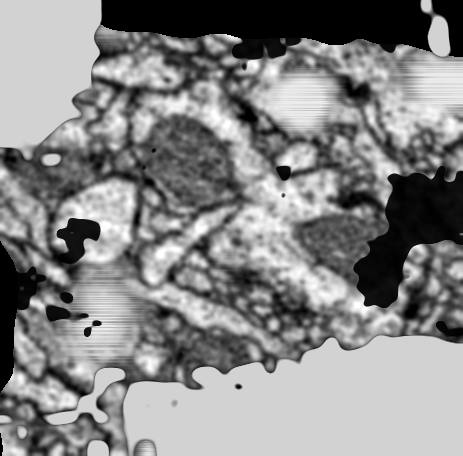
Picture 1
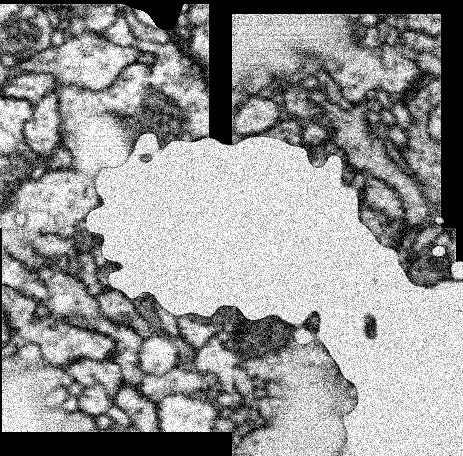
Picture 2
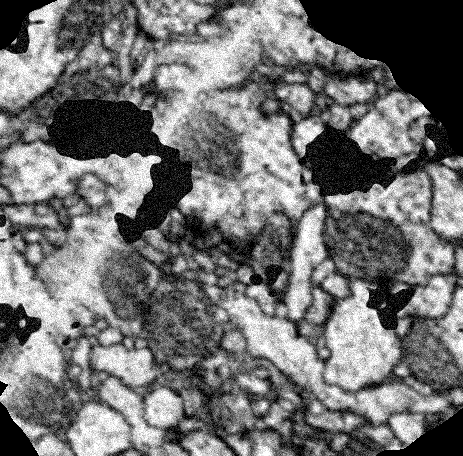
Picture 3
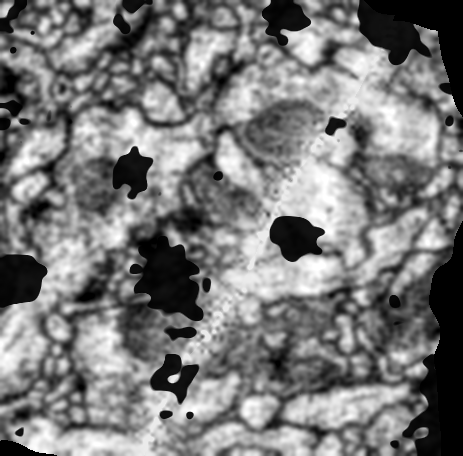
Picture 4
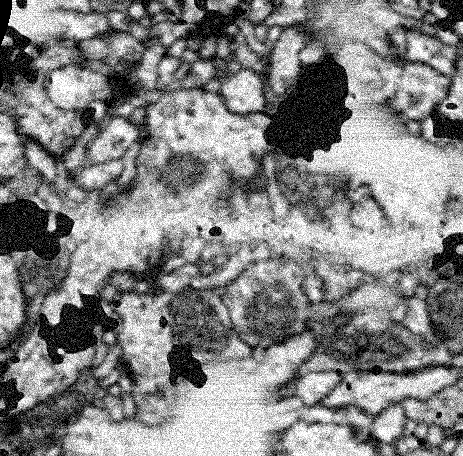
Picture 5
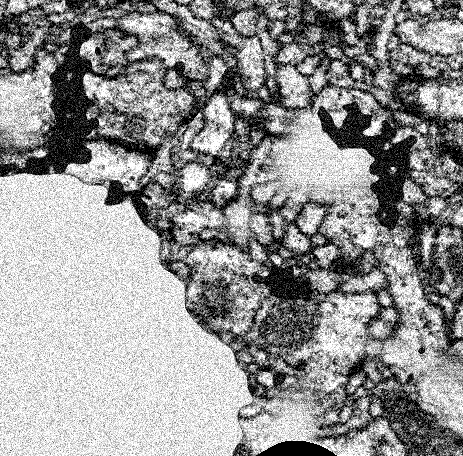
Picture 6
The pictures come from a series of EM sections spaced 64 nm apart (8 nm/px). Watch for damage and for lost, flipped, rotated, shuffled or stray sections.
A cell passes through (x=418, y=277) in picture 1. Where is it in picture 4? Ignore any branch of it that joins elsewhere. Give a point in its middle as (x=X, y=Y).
(x=53, y=197)

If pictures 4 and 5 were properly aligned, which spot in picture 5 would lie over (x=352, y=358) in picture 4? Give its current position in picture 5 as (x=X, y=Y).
(x=415, y=336)

